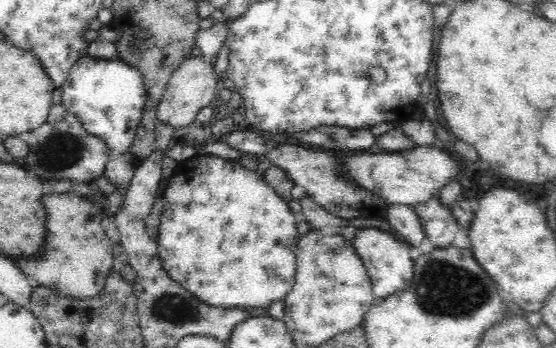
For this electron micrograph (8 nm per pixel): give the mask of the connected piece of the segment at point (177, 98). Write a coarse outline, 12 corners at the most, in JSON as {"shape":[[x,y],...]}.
{"shape":[[203,56],[171,73],[157,119],[175,128],[219,102],[221,80]]}

